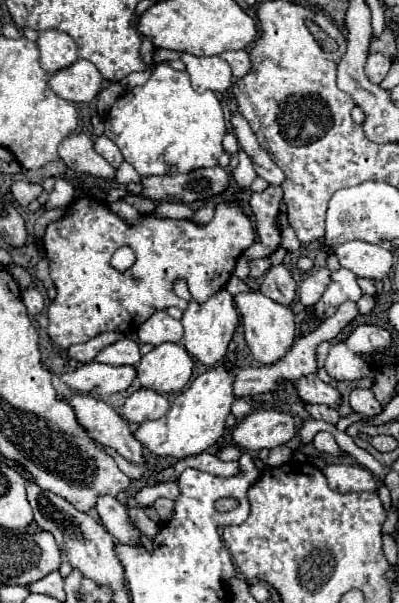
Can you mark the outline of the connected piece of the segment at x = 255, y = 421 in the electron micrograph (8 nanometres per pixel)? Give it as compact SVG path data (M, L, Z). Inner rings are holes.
M253 411L237 423L233 439L247 451L273 449L289 443L295 437L295 421L283 411Z

